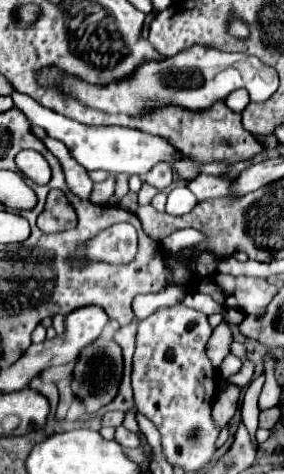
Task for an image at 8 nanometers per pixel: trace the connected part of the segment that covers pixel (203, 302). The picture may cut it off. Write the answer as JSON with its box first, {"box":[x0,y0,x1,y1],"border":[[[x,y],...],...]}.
{"box":[183,293,223,315],"border":[[[187,293],[183,301],[187,303],[187,307],[199,309],[205,315],[213,315],[213,313],[221,313],[223,311],[223,307],[219,303],[215,303],[209,295],[203,295],[203,293]]]}

